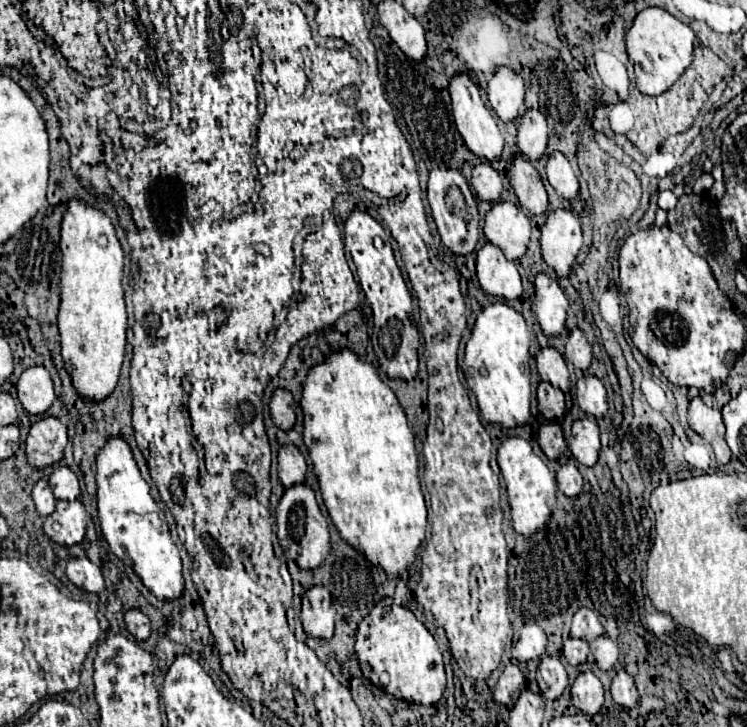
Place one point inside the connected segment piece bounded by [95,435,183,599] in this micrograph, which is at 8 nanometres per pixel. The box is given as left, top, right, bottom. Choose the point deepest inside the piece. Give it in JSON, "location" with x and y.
{"location":[133,524]}

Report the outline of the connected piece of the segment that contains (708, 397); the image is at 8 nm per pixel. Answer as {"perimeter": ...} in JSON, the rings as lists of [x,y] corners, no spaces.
{"perimeter":[[[723,384],[713,393],[706,393],[705,391],[700,390],[699,396],[706,405],[713,407],[714,409],[719,409],[720,411],[723,408],[723,405],[731,399],[731,394],[726,384]]]}

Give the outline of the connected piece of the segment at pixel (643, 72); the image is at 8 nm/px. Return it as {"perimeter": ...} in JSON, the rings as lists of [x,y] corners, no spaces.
{"perimeter":[[[647,7],[639,11],[631,27],[625,31],[625,47],[627,47],[629,59],[633,61],[637,89],[651,97],[667,91],[693,61],[695,45],[697,45],[697,37],[693,29],[681,23],[679,19],[675,19],[665,9]]]}

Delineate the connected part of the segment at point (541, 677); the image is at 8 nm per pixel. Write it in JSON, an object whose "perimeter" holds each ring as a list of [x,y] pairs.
{"perimeter":[[[543,655],[537,667],[537,683],[541,689],[541,695],[547,699],[557,699],[567,687],[567,673],[559,657]]]}

